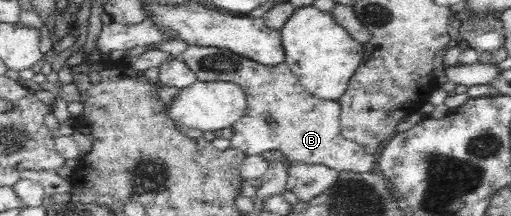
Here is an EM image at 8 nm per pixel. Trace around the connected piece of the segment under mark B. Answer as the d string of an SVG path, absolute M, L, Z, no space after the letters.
M188 46L178 57L189 65L199 81L233 82L245 93L245 112L231 127L232 148L248 156L279 150L290 164L325 166L339 174L376 170L377 155L367 154L342 136L339 101L310 95L285 61L276 65L261 64L229 49L201 46Z

